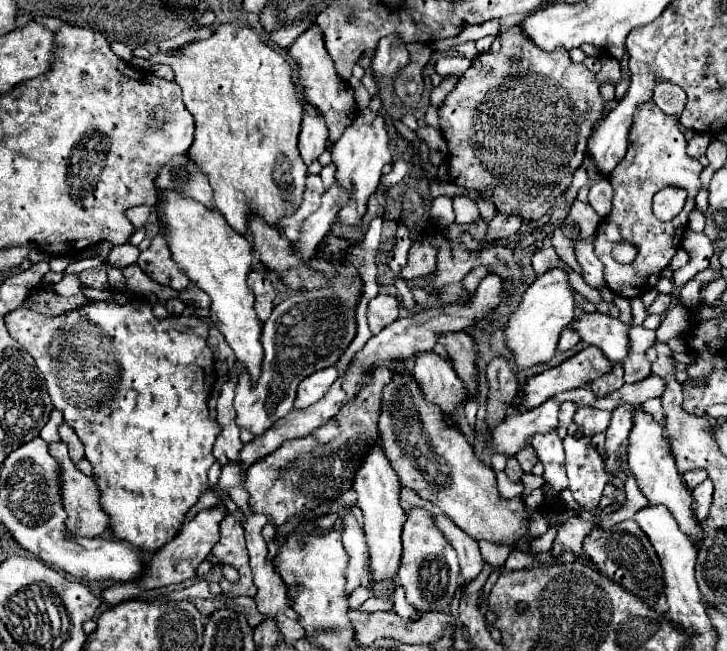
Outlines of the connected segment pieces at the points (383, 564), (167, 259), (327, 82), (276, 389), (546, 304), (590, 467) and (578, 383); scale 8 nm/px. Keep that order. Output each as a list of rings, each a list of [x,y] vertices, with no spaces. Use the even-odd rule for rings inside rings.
[[[372,443],[368,453],[362,457],[362,463],[354,475],[352,487],[358,493],[356,505],[364,513],[364,533],[368,539],[370,569],[374,571],[376,581],[394,577],[398,571],[398,565],[400,565],[400,555],[402,555],[400,533],[402,533],[402,525],[406,521],[406,511],[400,505],[402,483],[398,481],[398,473],[394,473],[390,459],[384,455],[384,449],[378,443]]]
[[[164,225],[160,227],[158,235],[152,239],[152,245],[140,253],[138,265],[142,267],[142,271],[150,273],[156,283],[168,285],[176,291],[184,291],[190,283],[186,273],[182,273],[182,269],[178,269],[176,261],[172,259],[172,253],[170,253],[168,241],[166,241],[166,227]]]
[[[314,25],[306,33],[302,33],[296,39],[296,43],[288,49],[288,53],[290,53],[290,57],[296,63],[300,63],[300,79],[302,79],[302,87],[304,87],[306,99],[314,107],[318,107],[320,113],[324,113],[326,123],[328,123],[328,129],[330,129],[330,141],[338,141],[342,137],[344,129],[354,121],[356,109],[354,109],[352,87],[338,77],[336,67],[334,67],[334,61],[332,61],[332,57],[324,49],[324,41],[322,41],[320,29]]]
[[[348,261],[338,263],[336,269],[338,277],[330,279],[326,287],[298,291],[276,305],[272,315],[264,321],[262,375],[256,383],[252,383],[250,375],[242,371],[234,397],[234,409],[238,415],[236,425],[240,429],[248,429],[254,437],[260,437],[278,419],[290,413],[294,409],[298,383],[314,371],[336,365],[356,335],[354,309],[362,291],[362,279],[356,267]]]
[[[552,267],[550,271],[536,275],[536,279],[522,297],[520,307],[510,315],[506,323],[506,345],[512,349],[516,365],[524,369],[536,363],[550,361],[558,349],[562,329],[570,325],[574,317],[576,317],[574,291],[568,281],[568,271],[564,267]]]
[[[564,437],[566,451],[566,471],[570,479],[570,491],[578,505],[596,513],[598,501],[602,497],[602,489],[608,483],[608,475],[604,473],[602,457],[592,447],[590,437]]]
[[[586,347],[586,349],[578,351],[576,355],[572,355],[570,359],[566,359],[564,363],[560,363],[560,365],[556,365],[556,367],[544,371],[544,373],[538,373],[538,375],[530,377],[530,379],[522,385],[524,389],[520,391],[520,397],[514,399],[514,407],[534,409],[534,407],[538,407],[538,405],[542,405],[544,401],[552,399],[556,393],[562,393],[562,391],[568,391],[568,389],[576,389],[576,387],[584,387],[584,385],[590,383],[592,379],[596,379],[596,377],[604,375],[606,371],[610,371],[610,367],[612,367],[610,361],[608,361],[602,353],[598,353],[596,347]]]

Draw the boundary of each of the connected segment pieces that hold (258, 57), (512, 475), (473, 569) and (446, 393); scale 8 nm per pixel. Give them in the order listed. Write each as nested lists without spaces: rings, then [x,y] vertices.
[[[240,21],[220,23],[208,39],[196,39],[180,49],[158,53],[150,61],[152,65],[164,63],[174,69],[174,79],[184,93],[184,105],[196,121],[196,135],[188,153],[208,175],[214,189],[214,205],[232,229],[246,235],[246,219],[252,209],[270,225],[276,225],[280,217],[294,213],[304,193],[306,163],[298,153],[298,133],[304,107],[300,103],[296,83],[292,81],[294,69],[290,61],[278,49],[264,43],[256,29],[242,25]]]
[[[512,457],[512,459],[508,459],[508,465],[506,465],[504,473],[508,475],[508,479],[510,479],[512,483],[520,483],[520,479],[522,479],[522,469],[520,469],[520,463],[518,463],[514,457]]]
[[[444,513],[434,515],[432,517],[436,527],[442,531],[442,535],[448,539],[448,543],[456,549],[458,559],[460,559],[460,571],[464,581],[472,581],[480,569],[482,569],[482,555],[480,555],[480,547],[478,541],[472,539],[470,535],[466,535],[450,517],[446,517]]]
[[[434,351],[418,353],[412,369],[414,379],[424,391],[426,401],[434,401],[450,423],[454,423],[454,409],[464,401],[464,383],[458,379],[452,361],[436,355]]]

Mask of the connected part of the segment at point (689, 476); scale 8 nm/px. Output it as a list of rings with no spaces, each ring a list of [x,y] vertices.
[[[688,471],[688,473],[684,473],[684,483],[688,485],[688,489],[694,489],[694,487],[698,487],[706,477],[708,477],[706,471]]]

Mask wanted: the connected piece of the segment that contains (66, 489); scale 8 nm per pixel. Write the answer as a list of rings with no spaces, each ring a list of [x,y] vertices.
[[[64,441],[58,443],[50,443],[50,453],[62,463],[62,495],[64,495],[64,507],[68,511],[68,519],[66,519],[66,527],[70,533],[80,535],[80,537],[100,537],[106,533],[108,525],[110,525],[110,517],[106,515],[106,511],[102,509],[102,495],[100,489],[96,487],[94,477],[84,475],[80,469],[76,469],[76,465],[70,461],[68,457],[68,447]]]

